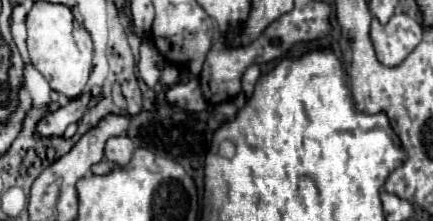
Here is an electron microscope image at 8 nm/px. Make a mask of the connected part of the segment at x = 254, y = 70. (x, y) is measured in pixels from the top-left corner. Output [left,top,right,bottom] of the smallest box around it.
[242,65,260,99]

